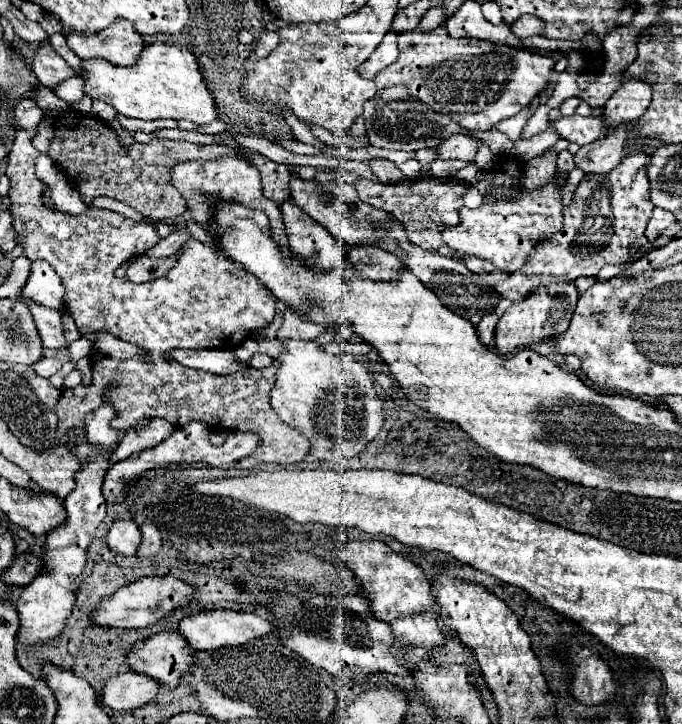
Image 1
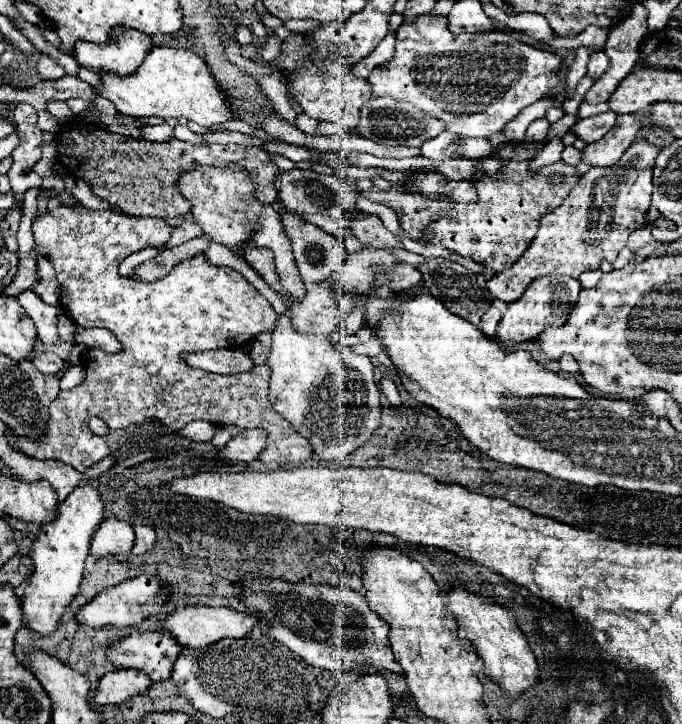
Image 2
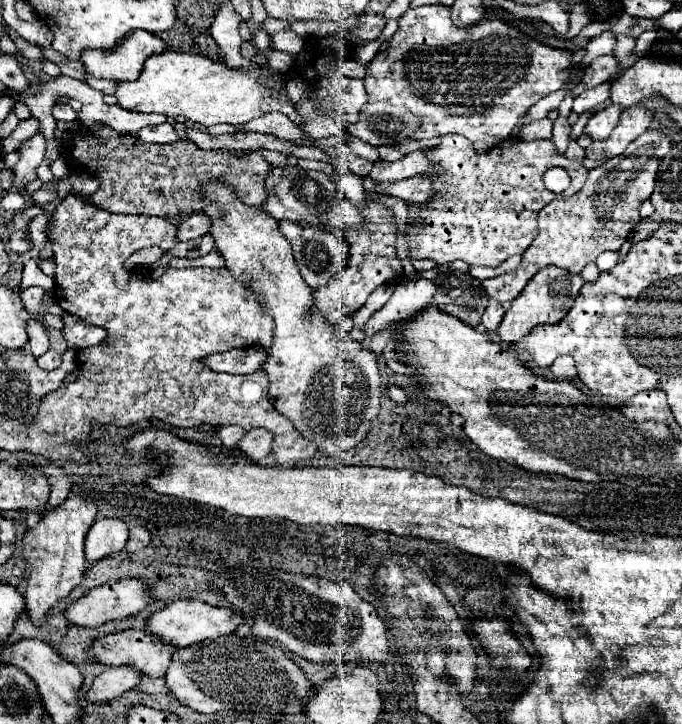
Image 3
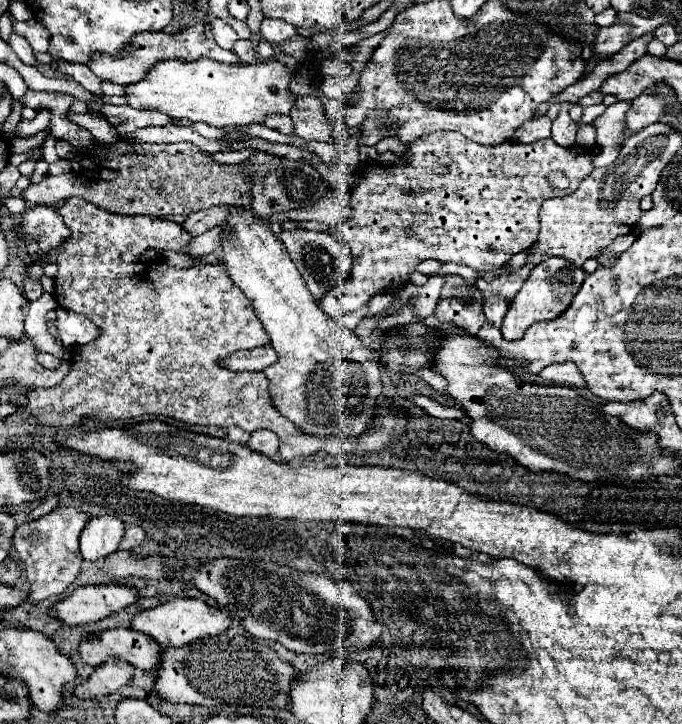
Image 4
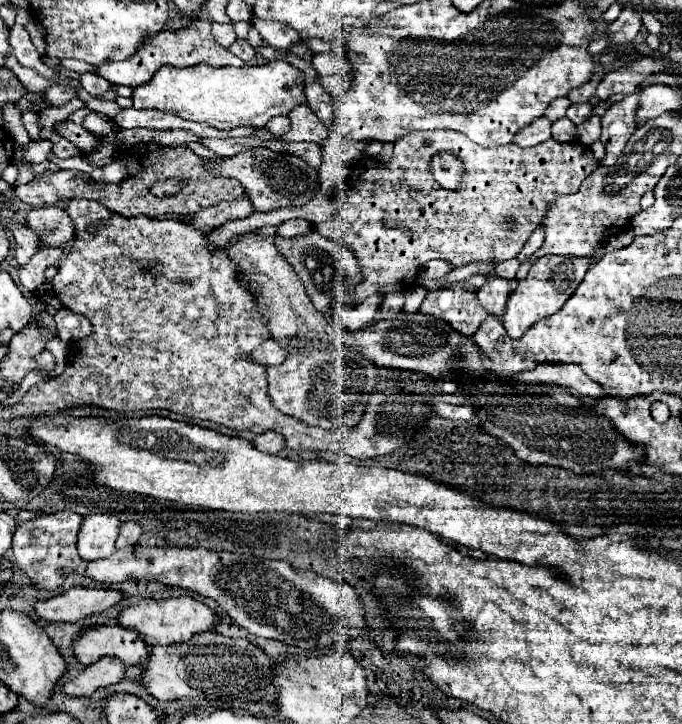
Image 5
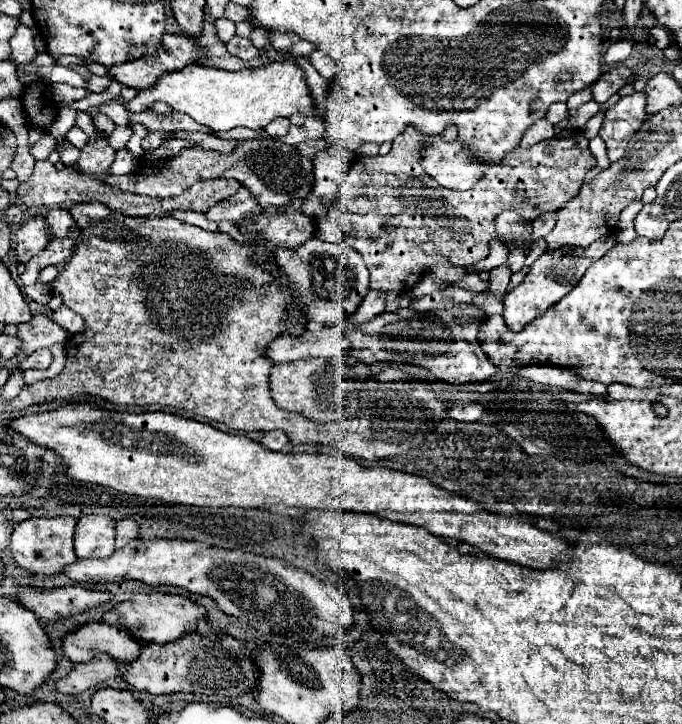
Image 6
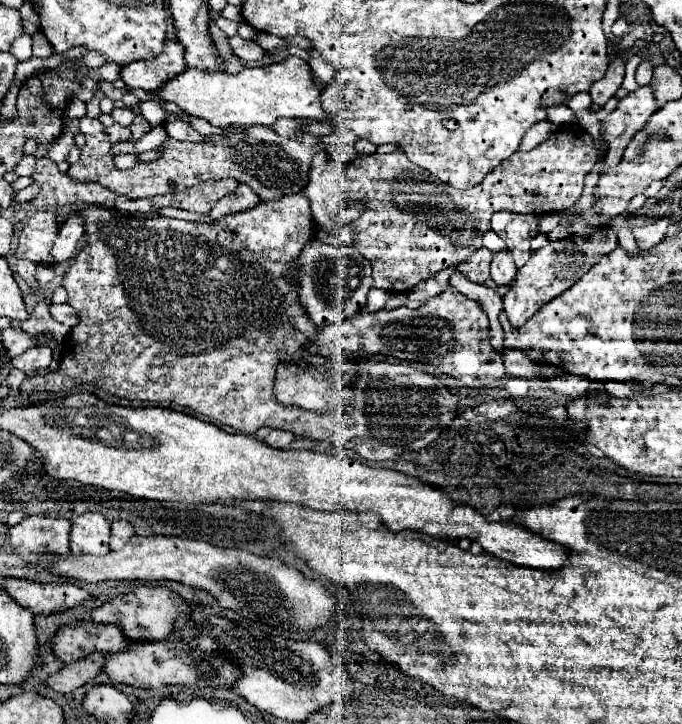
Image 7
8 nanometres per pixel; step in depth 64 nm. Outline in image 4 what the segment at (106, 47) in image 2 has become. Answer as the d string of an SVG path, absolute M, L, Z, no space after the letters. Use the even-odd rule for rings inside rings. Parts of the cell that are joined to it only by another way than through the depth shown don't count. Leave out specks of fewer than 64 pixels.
M196 24L192 28L188 28L182 34L164 34L164 32L140 32L138 36L132 38L128 52L122 52L120 56L110 56L110 54L96 54L92 56L92 60L88 62L88 68L100 78L100 80L110 80L114 84L122 84L128 86L132 82L140 82L150 64L164 60L164 58L182 58L182 60L194 60L194 58L212 58L218 62L226 62L226 64L240 64L238 56L234 56L234 52L228 52L224 48L220 48L214 42L210 24Z

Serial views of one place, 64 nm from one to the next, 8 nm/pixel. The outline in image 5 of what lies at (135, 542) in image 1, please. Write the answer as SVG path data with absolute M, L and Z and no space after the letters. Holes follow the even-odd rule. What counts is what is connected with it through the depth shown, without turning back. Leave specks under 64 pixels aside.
M110 514L86 516L78 534L78 552L82 560L102 560L114 552L114 542L122 522Z

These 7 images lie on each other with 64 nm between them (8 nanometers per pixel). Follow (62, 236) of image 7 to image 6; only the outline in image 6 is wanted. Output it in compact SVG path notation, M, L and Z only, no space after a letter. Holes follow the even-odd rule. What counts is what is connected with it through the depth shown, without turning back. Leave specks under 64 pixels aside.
M68 236L68 238L52 238L52 240L48 242L48 248L44 248L40 254L36 254L36 256L26 264L26 270L24 270L24 274L20 276L22 284L24 284L24 286L36 284L40 270L44 270L46 266L64 264L62 260L68 260L70 254L72 254L72 244L74 244L74 238L72 238L72 236Z

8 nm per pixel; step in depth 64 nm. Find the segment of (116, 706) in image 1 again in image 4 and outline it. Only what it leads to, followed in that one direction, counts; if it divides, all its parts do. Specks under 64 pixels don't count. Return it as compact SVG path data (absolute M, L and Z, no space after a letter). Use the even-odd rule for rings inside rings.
M110 660L104 666L98 666L88 680L84 680L80 686L74 688L76 696L86 700L86 698L98 698L98 696L108 696L112 692L118 692L122 686L130 684L134 676L134 668L126 662L114 662Z

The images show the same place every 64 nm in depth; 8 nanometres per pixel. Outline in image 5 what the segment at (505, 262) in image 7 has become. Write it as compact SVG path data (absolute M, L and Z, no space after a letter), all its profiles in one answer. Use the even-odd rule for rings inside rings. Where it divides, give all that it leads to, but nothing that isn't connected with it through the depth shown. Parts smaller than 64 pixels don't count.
M492 278L478 290L480 306L494 316L502 316L508 300L508 280L506 278Z

